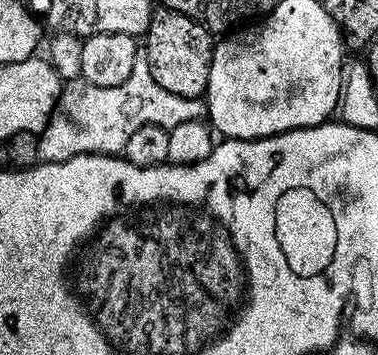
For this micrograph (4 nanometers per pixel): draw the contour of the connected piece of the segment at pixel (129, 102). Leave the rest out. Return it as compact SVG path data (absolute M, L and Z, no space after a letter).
M140 48L136 51L134 67L129 77L118 86L96 87L82 78L69 79L63 85L56 110L48 119L47 126L39 133L38 159L41 163L53 164L68 161L70 158L81 156L84 153L117 155L123 151L130 136L144 126L171 131L174 126L181 125L182 122L201 119L205 112L206 104L203 99L184 99L180 95L170 94L168 90L163 90L162 86L158 86L158 82L155 82L154 76L150 74L149 58L144 49Z

